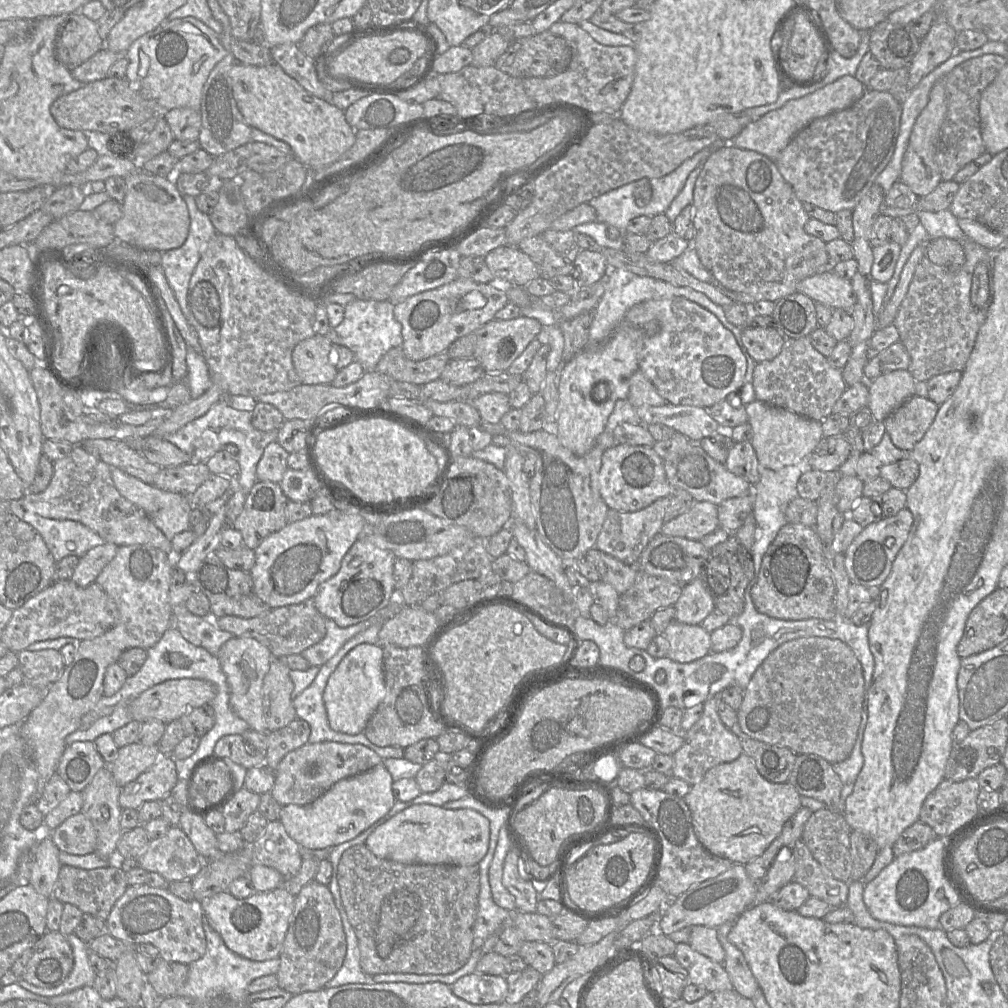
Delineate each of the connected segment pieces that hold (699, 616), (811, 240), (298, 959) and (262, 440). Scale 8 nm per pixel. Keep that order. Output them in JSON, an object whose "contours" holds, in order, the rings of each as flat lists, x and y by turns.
{"contours":[[[699,577,683,585,682,593,674,607,674,620,690,625,701,624,715,610,713,598]],[[726,146,711,153,703,163,701,172,696,179,692,207,695,238,691,244,695,247,703,266,710,272,712,283,734,302,747,306,761,300,768,300,775,303,785,296,798,292,798,285,805,278,815,274,833,271,834,265,827,253,826,243,805,231,804,227,810,219,810,216,804,210,803,202,797,198,792,186,780,174,775,162,756,151]],[[311,881,295,896,289,928,278,957,278,987,292,995,320,990,339,971,346,953,346,935,334,898,328,886]],[[225,401,215,403,203,416,189,422,178,431,165,436,163,439,174,444,188,454,191,462,206,462,216,452,222,450,227,443,235,444,238,448,237,462,239,473,234,479,241,490,248,494,256,483,256,468,266,446,277,440,278,430,259,431,251,424,251,412,236,410,229,407]]]}

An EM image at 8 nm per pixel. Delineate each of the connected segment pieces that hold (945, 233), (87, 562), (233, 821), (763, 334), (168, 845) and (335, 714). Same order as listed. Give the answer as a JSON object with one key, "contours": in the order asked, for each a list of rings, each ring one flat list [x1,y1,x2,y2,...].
{"contours":[[[950,210,939,212,915,211,920,224,925,228,929,239,946,237,962,243,967,239,958,225,957,218]],[[109,542,90,549,79,558,70,580,80,587,87,587,92,583,96,583,96,578,113,559,117,549,117,545]],[[246,788,239,790,221,811,225,821,225,832,239,832,247,818,258,810,259,802,260,795]],[[749,326,741,331,742,342,755,362,774,359,781,352,785,338,773,327]],[[171,827,164,836,150,841,148,848,136,861,140,868,149,873,158,873,168,882,191,880,205,865,205,860,179,827]],[[362,643,355,646,339,662,323,692,330,728,347,735,362,733,385,695,381,644]]]}

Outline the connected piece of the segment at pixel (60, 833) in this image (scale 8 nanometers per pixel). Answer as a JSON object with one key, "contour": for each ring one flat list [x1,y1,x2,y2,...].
{"contour":[[82,812,67,818,55,828,51,839,59,851,73,855,93,853,97,846,96,831]]}

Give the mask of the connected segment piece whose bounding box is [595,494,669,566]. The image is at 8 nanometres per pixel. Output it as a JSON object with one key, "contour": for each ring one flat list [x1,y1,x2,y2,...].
{"contour":[[669,494,639,511,620,512,609,509,595,547,627,565,637,566,638,559,648,543,656,535,661,534,664,512,668,502]]}

